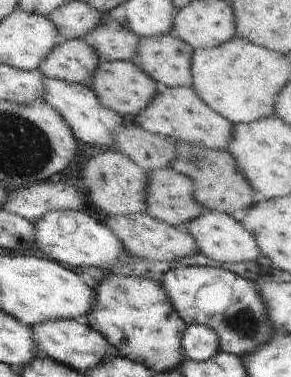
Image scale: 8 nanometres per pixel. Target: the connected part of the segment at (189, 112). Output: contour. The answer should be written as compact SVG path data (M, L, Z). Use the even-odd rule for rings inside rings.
M156 84L155 96L149 104L136 115L136 123L146 131L163 137L186 141L192 145L201 145L210 149L224 150L235 126L212 111L191 87L166 87Z

